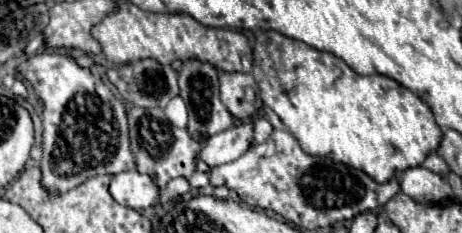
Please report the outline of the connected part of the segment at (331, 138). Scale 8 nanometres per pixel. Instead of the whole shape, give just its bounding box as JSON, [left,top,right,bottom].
[252,30,442,182]

